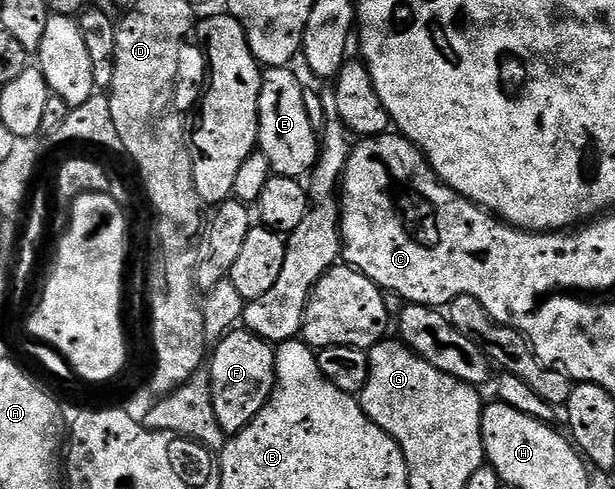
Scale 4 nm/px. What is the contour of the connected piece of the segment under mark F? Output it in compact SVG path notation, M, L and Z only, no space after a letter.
M234 328L228 331L214 346L217 347L214 350L212 347L211 357L207 362L207 373L209 388L213 391L215 420L219 420L219 428L223 428L226 436L236 436L240 430L247 428L247 424L251 424L251 420L255 420L255 416L273 397L273 385L277 382L275 376L275 360L277 359L275 346L274 343L253 334L246 328Z

